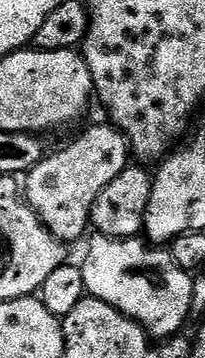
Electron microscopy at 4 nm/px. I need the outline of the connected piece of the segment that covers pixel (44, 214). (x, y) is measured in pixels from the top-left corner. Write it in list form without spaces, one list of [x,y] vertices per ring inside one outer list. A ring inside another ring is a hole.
[[[110,125],[91,127],[68,147],[48,154],[25,176],[25,198],[43,227],[65,245],[75,243],[91,227],[91,210],[101,197],[101,189],[129,165],[127,139]]]

